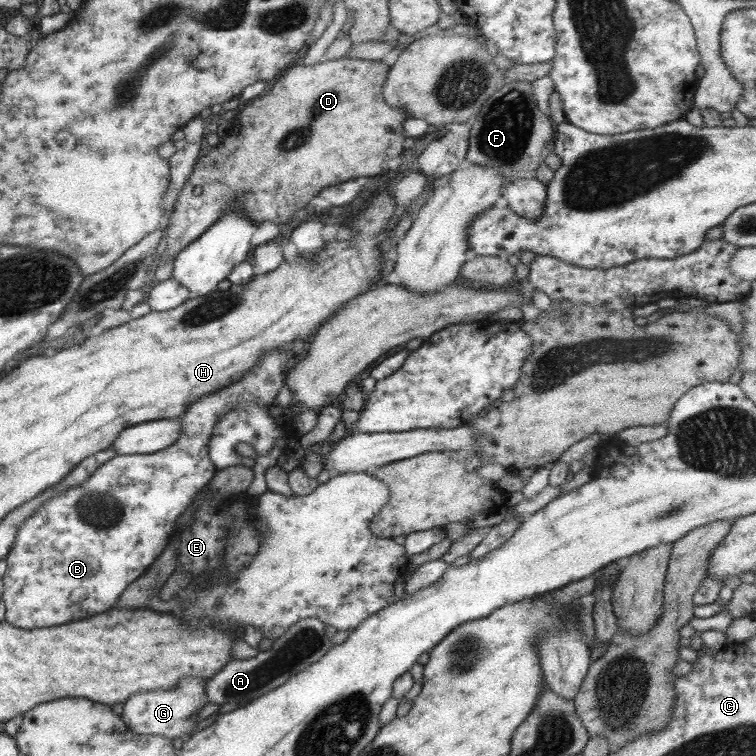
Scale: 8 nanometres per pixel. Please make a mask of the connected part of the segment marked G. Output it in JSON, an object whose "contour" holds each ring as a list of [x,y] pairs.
{"contour":[[[181,678],[175,683],[175,688],[167,692],[143,692],[133,694],[123,704],[120,720],[135,734],[159,734],[159,736],[173,740],[173,738],[186,739],[184,735],[191,734],[196,721],[191,721],[193,714],[207,703],[205,697],[205,682],[203,678]]]}

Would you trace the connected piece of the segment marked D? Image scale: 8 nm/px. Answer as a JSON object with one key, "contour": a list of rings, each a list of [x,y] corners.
{"contour":[[[345,57],[315,65],[293,66],[273,84],[269,94],[253,99],[248,106],[241,106],[227,128],[226,136],[214,147],[205,150],[193,165],[169,215],[164,244],[161,245],[161,259],[177,254],[199,238],[208,226],[225,214],[225,210],[235,210],[256,225],[261,222],[280,225],[288,222],[289,214],[303,208],[305,202],[309,202],[319,190],[387,170],[387,160],[399,156],[404,150],[401,144],[405,138],[400,124],[408,118],[405,110],[387,106],[383,101],[382,89],[388,70],[381,61]]]}

